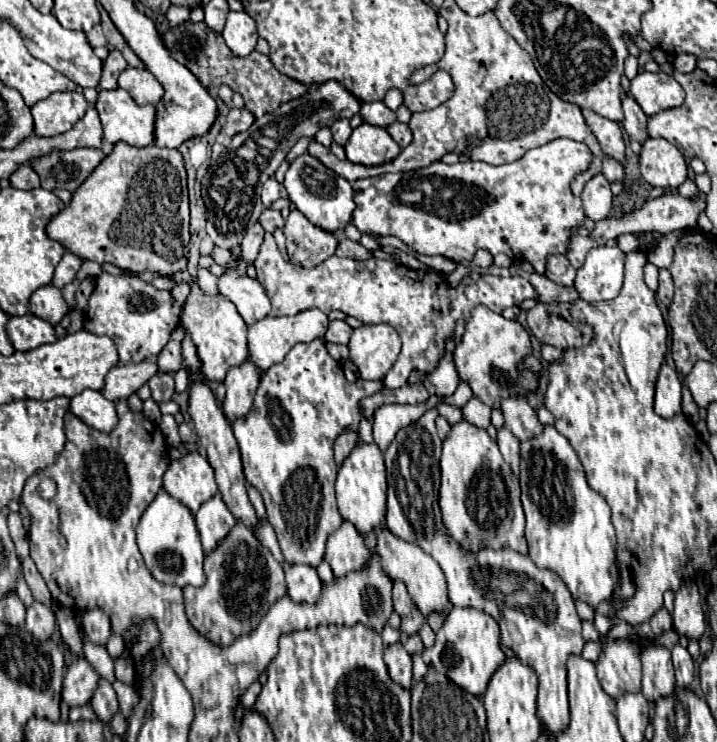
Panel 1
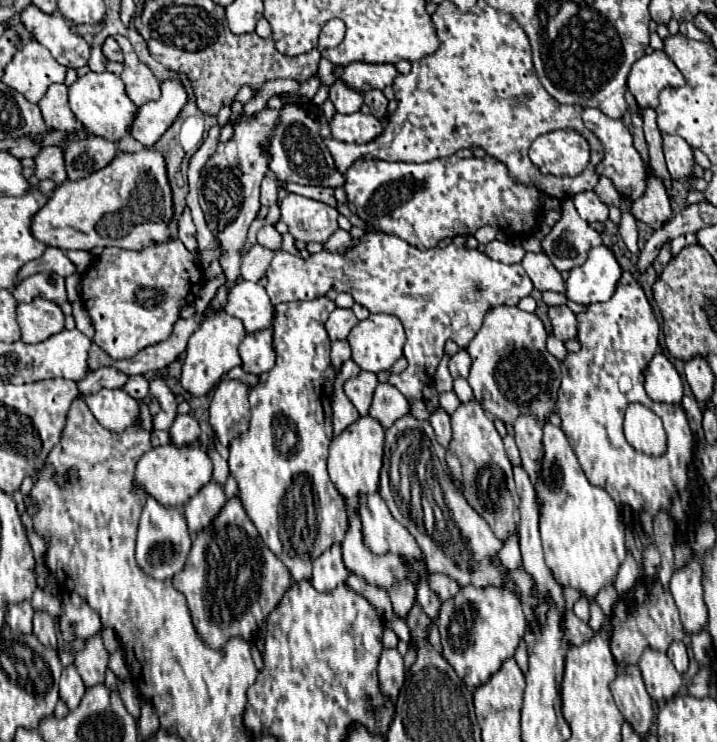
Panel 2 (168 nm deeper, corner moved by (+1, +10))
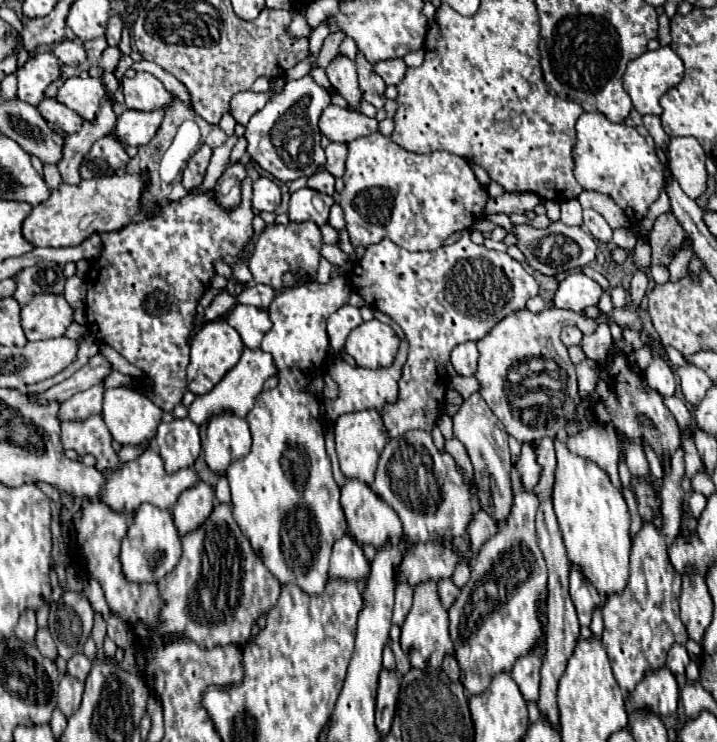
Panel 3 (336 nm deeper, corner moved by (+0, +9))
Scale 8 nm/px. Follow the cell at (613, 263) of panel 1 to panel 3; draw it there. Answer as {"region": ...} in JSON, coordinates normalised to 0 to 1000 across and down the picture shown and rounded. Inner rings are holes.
{"region":[[[798,367],[781,380],[773,399],[773,412],[812,420],[817,412],[831,412],[840,394],[842,391],[831,377],[815,367]]]}

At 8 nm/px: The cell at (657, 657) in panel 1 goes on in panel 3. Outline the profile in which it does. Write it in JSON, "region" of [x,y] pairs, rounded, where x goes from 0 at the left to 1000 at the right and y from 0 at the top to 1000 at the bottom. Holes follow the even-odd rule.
{"region":[[[926,898],[907,903],[873,943],[873,957],[909,954],[918,965],[932,965],[946,951],[946,922],[940,908]]]}

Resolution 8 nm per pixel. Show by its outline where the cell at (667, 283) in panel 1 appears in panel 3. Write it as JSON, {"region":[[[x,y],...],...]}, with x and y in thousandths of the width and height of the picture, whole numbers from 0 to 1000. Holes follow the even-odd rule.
{"region":[[[934,286],[923,288],[904,315],[904,326],[909,332],[909,356],[932,358],[937,350],[937,340],[951,329],[954,318],[957,315],[940,291]]]}

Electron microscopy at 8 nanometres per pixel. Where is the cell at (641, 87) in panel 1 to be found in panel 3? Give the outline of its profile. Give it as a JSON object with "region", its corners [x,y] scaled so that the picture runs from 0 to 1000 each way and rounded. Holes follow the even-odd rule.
{"region":[[[926,62],[926,65],[918,65],[912,70],[898,70],[895,75],[884,78],[876,86],[876,94],[870,100],[870,119],[879,127],[884,146],[895,156],[898,154],[915,154],[915,156],[921,156],[923,154],[923,146],[918,140],[921,129],[929,121],[934,121],[937,116],[943,116],[951,105],[954,105],[954,86],[951,86],[951,81],[946,78],[946,73],[934,62]]]}

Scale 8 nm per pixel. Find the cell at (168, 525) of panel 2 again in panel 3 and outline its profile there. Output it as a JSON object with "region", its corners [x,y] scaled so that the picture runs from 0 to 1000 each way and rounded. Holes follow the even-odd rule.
{"region":[[[198,679],[190,687],[187,706],[181,709],[167,744],[167,757],[173,776],[181,784],[220,784],[232,774],[243,768],[243,763],[254,752],[254,728],[248,720],[248,712],[243,706],[240,690],[223,687],[212,679]]]}

